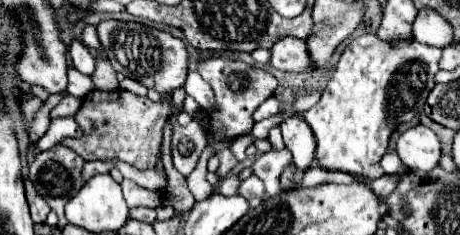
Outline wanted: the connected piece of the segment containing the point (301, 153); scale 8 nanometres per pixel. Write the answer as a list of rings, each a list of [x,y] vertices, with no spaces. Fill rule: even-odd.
[[[294,115],[294,117],[284,119],[280,123],[280,129],[282,129],[286,147],[294,155],[294,165],[298,169],[308,169],[314,159],[314,151],[316,151],[316,139],[308,123],[302,117]]]

